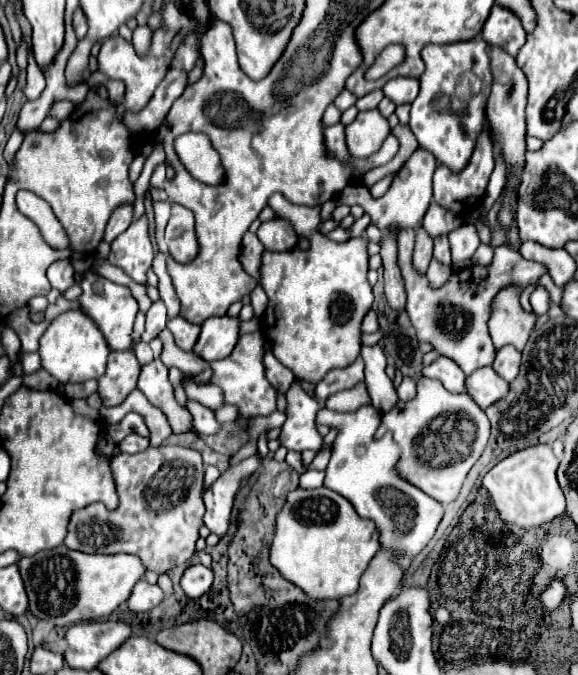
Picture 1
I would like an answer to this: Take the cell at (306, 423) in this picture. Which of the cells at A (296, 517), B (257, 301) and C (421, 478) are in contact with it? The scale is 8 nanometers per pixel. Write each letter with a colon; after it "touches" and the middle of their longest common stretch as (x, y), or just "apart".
A: apart
B: apart
C: apart

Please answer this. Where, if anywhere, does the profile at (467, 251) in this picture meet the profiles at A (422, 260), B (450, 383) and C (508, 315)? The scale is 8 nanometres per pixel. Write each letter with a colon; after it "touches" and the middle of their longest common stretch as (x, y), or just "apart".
A: apart
B: apart
C: apart

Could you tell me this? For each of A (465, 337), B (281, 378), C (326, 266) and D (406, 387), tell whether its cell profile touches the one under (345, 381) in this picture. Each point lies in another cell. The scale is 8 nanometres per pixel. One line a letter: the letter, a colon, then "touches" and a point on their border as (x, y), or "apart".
A: apart
B: apart
C: touches (338, 368)
D: apart

